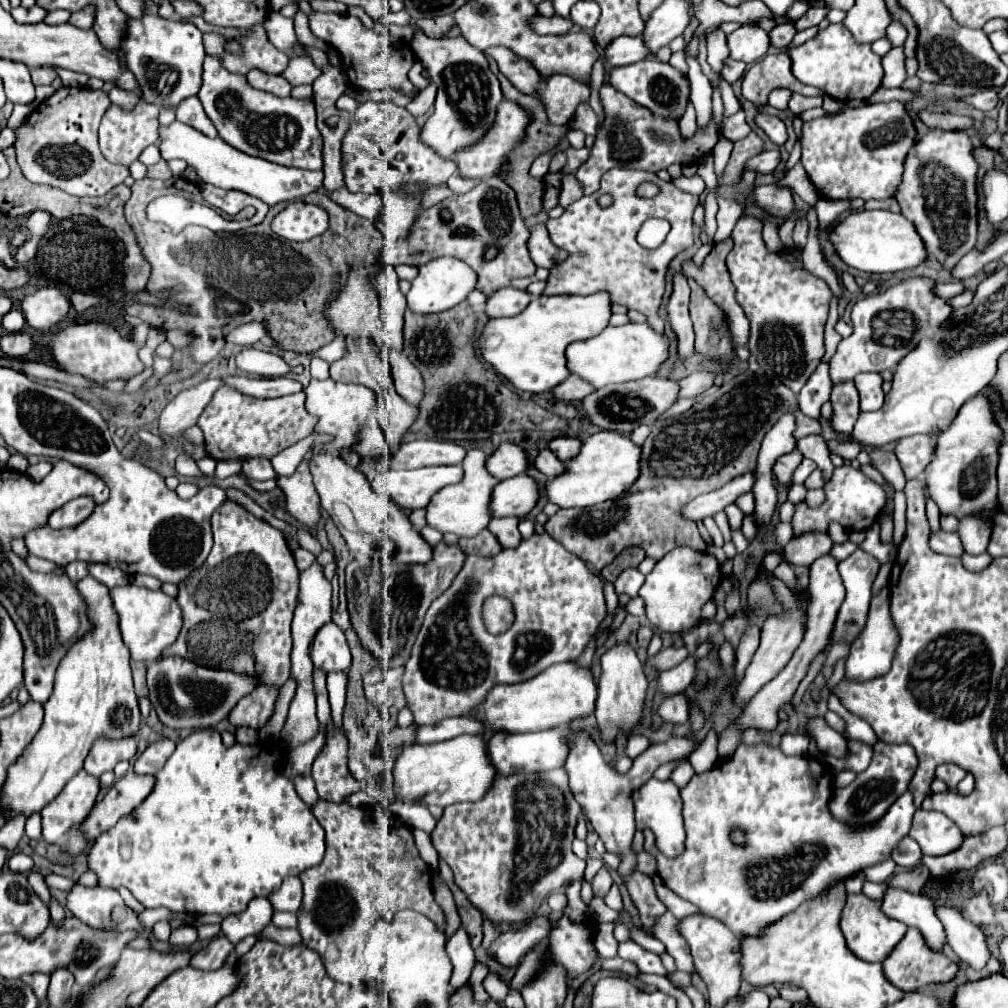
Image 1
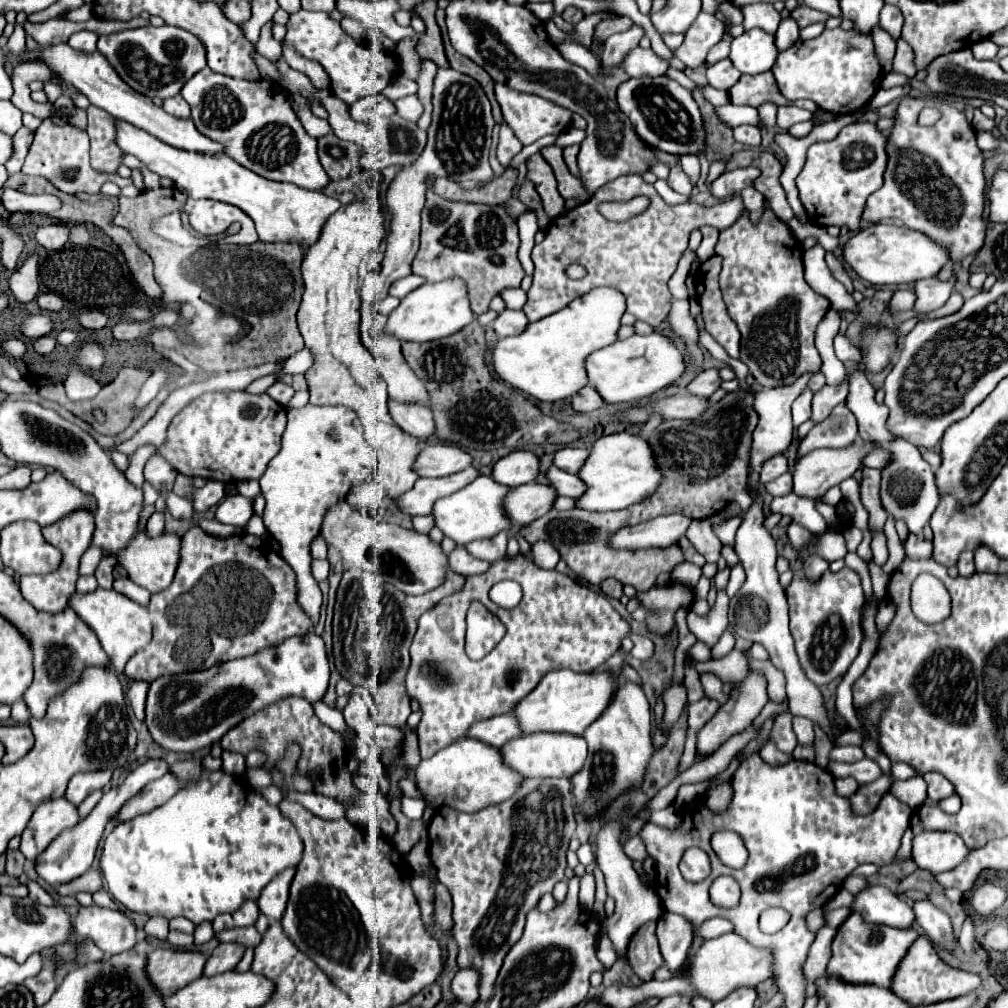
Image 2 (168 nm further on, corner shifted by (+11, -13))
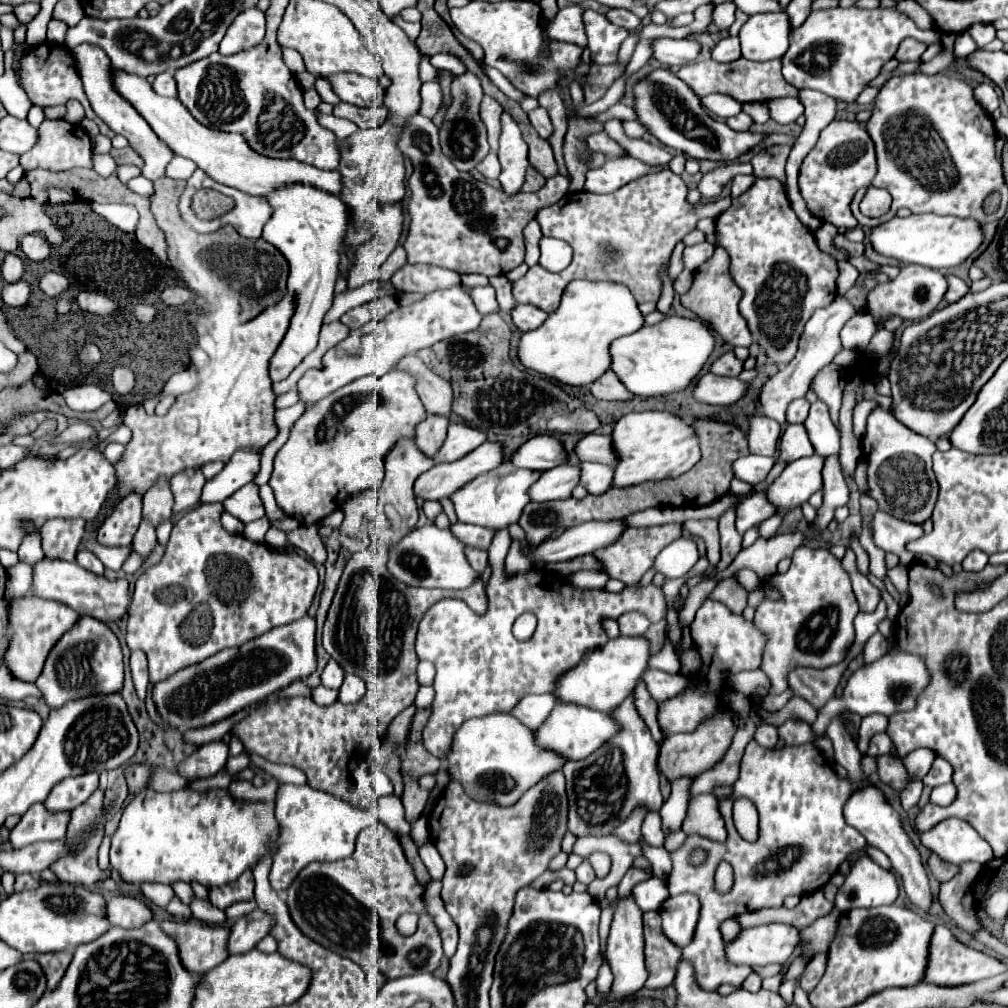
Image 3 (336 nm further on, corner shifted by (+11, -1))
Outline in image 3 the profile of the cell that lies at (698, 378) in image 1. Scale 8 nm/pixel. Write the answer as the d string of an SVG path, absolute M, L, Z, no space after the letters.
M726 352L712 362L710 372L718 376L738 376L742 372L742 362L732 352Z

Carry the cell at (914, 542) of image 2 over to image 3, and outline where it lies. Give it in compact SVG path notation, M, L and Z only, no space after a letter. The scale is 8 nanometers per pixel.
M878 510L872 528L874 528L874 542L878 548L882 548L884 552L898 554L900 564L912 562L912 554L906 550L906 544L918 540L924 534L922 526L916 526L912 522L900 522L898 518L892 518L890 514Z

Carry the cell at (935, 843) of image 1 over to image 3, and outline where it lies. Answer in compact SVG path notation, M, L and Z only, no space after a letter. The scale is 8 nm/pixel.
M948 818L928 832L922 832L920 842L950 864L968 860L986 864L994 858L990 844L968 822L960 818Z

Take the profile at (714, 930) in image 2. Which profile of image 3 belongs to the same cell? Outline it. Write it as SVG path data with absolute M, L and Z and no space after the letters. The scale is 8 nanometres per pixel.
M816 890L814 894L802 896L800 904L796 908L792 908L792 910L788 910L788 908L758 910L758 912L736 916L736 922L742 928L748 928L748 926L756 926L756 924L766 924L766 922L778 920L778 922L786 922L786 924L792 924L796 928L802 928L802 926L812 924L816 918L830 914L832 910L834 910L834 904L824 898L822 890Z

